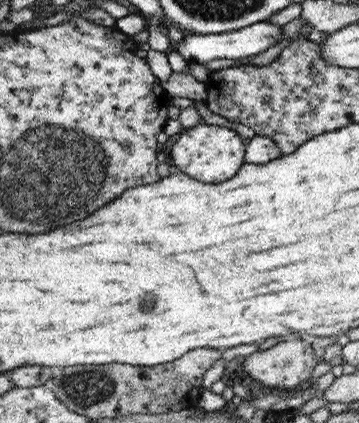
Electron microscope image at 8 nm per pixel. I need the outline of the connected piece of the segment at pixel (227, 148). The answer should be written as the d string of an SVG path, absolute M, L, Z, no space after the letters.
M198 124L180 132L179 136L168 151L170 164L177 166L184 174L199 179L200 182L218 184L232 178L244 164L244 146L242 137L234 129L222 128L219 125Z

